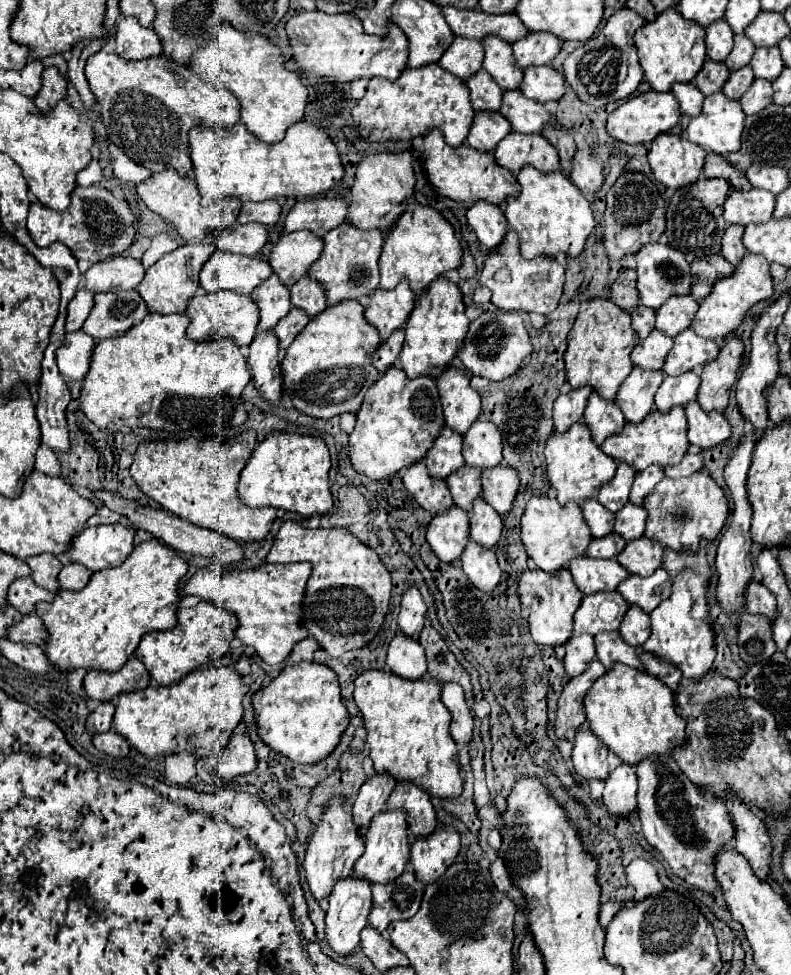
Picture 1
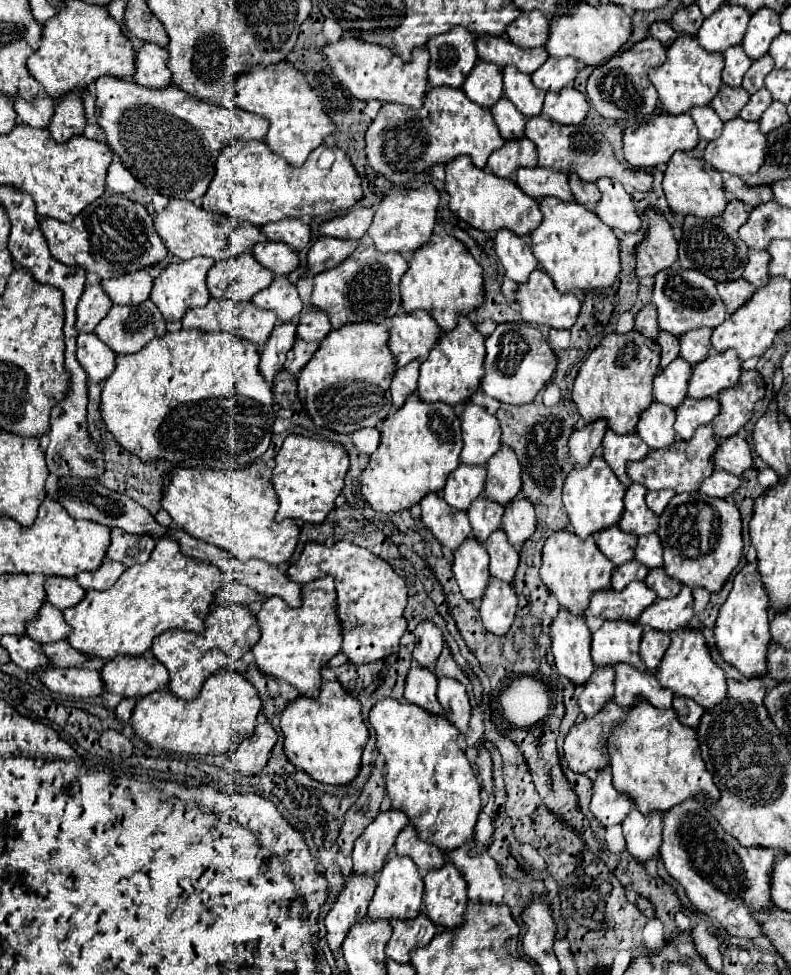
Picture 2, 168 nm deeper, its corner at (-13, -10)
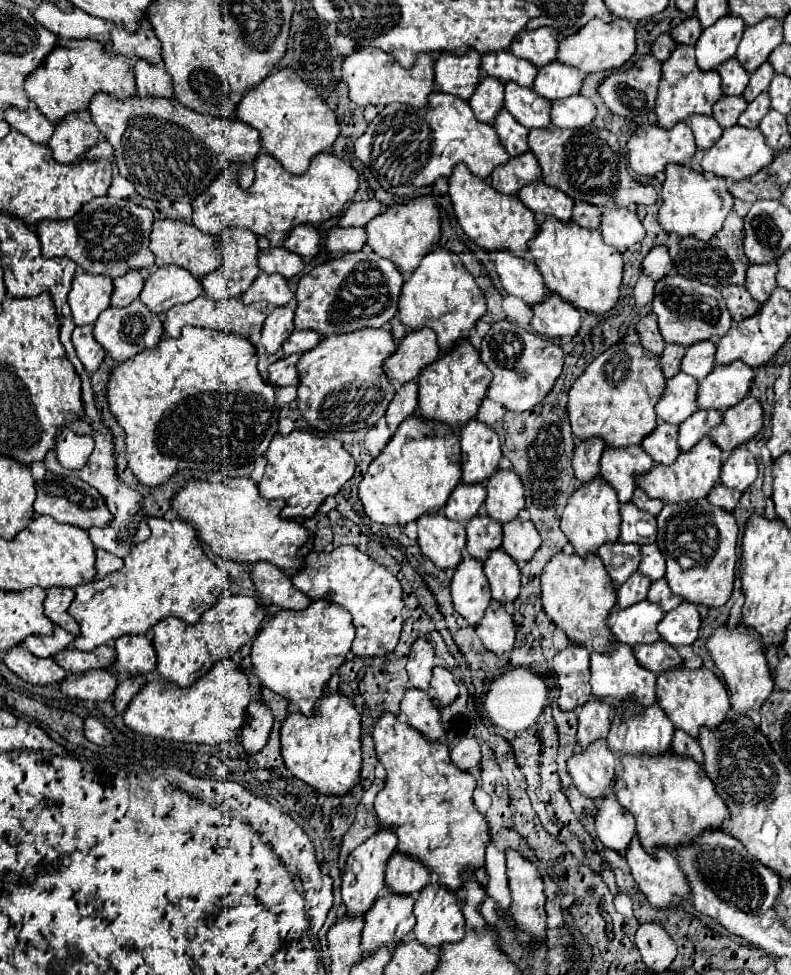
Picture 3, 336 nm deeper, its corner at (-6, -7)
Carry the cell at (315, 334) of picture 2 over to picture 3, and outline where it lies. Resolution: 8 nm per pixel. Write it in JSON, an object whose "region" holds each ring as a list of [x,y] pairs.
{"region":[[[293,331],[291,337],[281,347],[283,357],[289,357],[293,353],[305,353],[305,351],[313,349],[319,343],[319,339],[321,339],[321,335],[315,331]]]}

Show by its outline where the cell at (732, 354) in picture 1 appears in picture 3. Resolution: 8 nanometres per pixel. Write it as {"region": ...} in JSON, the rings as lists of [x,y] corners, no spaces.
{"region":[[[747,395],[741,403],[727,409],[723,423],[715,427],[709,437],[723,451],[731,453],[741,443],[751,441],[763,429],[763,409],[753,395]]]}

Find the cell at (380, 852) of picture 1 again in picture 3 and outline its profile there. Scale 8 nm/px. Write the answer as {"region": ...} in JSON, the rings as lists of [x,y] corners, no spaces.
{"region":[[[387,889],[383,897],[375,901],[365,917],[365,929],[361,947],[367,953],[375,953],[379,947],[393,951],[415,927],[413,915],[415,901],[407,895],[395,895]]]}

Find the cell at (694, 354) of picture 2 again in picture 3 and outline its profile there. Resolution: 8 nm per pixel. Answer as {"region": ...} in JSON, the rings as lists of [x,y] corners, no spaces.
{"region":[[[701,341],[687,347],[687,353],[681,363],[683,373],[701,381],[703,377],[707,377],[707,373],[711,373],[713,367],[715,367],[715,345],[711,341]]]}

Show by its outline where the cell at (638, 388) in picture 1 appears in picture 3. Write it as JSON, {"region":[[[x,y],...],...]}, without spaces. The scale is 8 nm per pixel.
{"region":[[[661,423],[651,435],[647,435],[647,439],[643,439],[641,447],[643,451],[647,451],[647,455],[653,457],[655,463],[671,465],[679,455],[677,433],[679,433],[679,427]]]}

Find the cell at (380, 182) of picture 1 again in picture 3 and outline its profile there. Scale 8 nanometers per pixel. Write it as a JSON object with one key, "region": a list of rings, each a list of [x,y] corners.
{"region":[[[419,197],[403,205],[391,205],[387,211],[367,223],[367,245],[381,257],[391,259],[403,275],[411,275],[419,267],[423,255],[431,251],[441,239],[439,209],[433,197]]]}

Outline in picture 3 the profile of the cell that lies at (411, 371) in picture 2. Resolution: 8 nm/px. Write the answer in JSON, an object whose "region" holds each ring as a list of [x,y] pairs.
{"region":[[[405,383],[403,387],[397,389],[393,401],[389,403],[389,409],[385,413],[387,425],[391,429],[391,433],[397,431],[399,423],[403,423],[403,419],[411,417],[417,413],[417,383]]]}

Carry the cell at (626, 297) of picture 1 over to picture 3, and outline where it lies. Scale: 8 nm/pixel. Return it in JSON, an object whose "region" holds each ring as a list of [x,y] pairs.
{"region":[[[653,313],[639,321],[639,325],[637,325],[637,333],[639,333],[641,345],[643,345],[647,351],[651,351],[653,355],[661,355],[661,353],[663,353],[663,345],[665,345],[665,341],[663,341],[663,337],[661,337],[661,333],[659,333],[657,319],[655,319]]]}

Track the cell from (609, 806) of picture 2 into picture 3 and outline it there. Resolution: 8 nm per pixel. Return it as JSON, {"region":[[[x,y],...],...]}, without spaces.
{"region":[[[609,795],[601,801],[601,809],[595,817],[595,829],[599,841],[607,849],[625,855],[627,843],[631,843],[635,835],[635,819],[617,803],[613,795]]]}

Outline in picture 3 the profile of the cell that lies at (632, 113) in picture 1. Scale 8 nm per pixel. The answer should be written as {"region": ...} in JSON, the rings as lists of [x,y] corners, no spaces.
{"region":[[[677,123],[671,131],[661,129],[657,125],[639,129],[627,143],[629,147],[629,165],[635,173],[639,175],[647,175],[647,177],[655,177],[657,173],[665,171],[665,167],[669,163],[677,163],[677,165],[687,165],[691,161],[691,157],[695,155],[697,147],[695,147],[695,139],[693,139],[693,131],[687,123]]]}

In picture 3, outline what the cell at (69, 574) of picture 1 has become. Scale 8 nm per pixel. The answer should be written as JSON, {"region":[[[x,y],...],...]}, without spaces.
{"region":[[[97,549],[95,557],[97,557],[97,579],[103,579],[107,573],[113,573],[123,567],[123,559],[119,559],[113,553],[107,553],[103,549]]]}

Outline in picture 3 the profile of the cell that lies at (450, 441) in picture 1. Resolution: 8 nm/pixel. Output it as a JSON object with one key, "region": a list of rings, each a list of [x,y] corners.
{"region":[[[461,483],[451,493],[451,497],[443,509],[443,515],[447,519],[467,523],[479,515],[479,509],[485,503],[485,497],[487,497],[485,485],[481,485],[481,483],[479,485],[463,485]]]}

